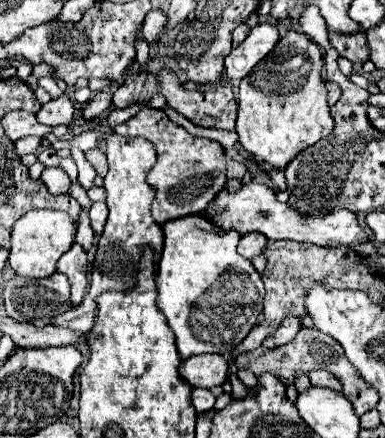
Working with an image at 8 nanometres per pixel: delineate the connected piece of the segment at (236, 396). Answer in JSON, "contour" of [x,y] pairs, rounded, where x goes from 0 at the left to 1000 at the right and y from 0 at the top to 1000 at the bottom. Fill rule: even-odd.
{"contour":[[[597,854],[597,877],[603,877],[603,913],[634,913],[644,904],[644,886],[618,868],[613,854]]]}

